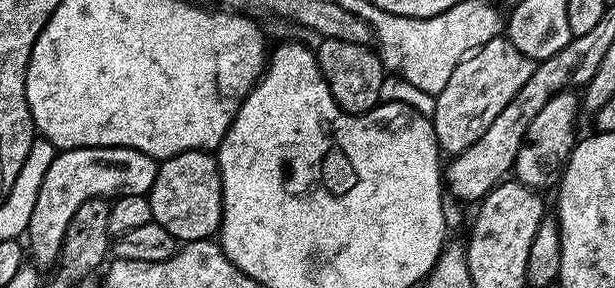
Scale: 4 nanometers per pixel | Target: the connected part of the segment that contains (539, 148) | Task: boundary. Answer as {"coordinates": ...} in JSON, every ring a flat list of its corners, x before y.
{"coordinates":[[577,92,557,93,548,99,548,104,532,119,532,127,528,127,528,135,524,135,523,145,516,156,513,176,535,191,546,191,546,188,557,186,562,179,562,170,566,168,566,160,576,144,574,128,578,125,578,109,580,97]]}

